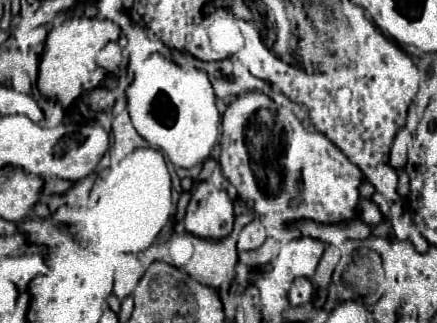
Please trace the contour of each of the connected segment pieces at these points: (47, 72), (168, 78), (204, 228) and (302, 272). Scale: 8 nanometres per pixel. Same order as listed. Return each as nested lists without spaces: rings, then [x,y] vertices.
[[[73,18],[65,24],[51,30],[47,38],[47,50],[41,58],[41,74],[39,74],[39,90],[45,96],[55,96],[61,104],[69,106],[69,102],[83,92],[95,88],[101,78],[95,78],[93,72],[97,70],[95,54],[111,40],[119,40],[123,30],[103,18]]]
[[[163,54],[155,56],[157,68],[151,66],[151,78],[133,80],[125,88],[125,104],[135,130],[149,146],[163,152],[175,166],[191,168],[207,160],[211,146],[219,140],[221,114],[215,106],[215,94],[203,70],[181,66]]]
[[[209,180],[197,182],[187,206],[187,232],[207,238],[223,238],[233,232],[233,226],[235,208],[229,194]]]
[[[297,238],[281,246],[279,256],[271,262],[271,276],[279,282],[291,282],[297,276],[313,278],[317,262],[325,252],[325,242],[319,238]]]

